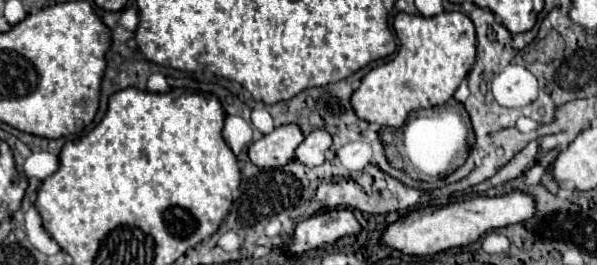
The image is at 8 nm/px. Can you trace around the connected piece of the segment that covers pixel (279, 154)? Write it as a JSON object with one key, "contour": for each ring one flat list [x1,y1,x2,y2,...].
{"contour":[[283,124,249,146,249,160,259,168,279,168,293,160,295,148,303,142,297,124]]}

